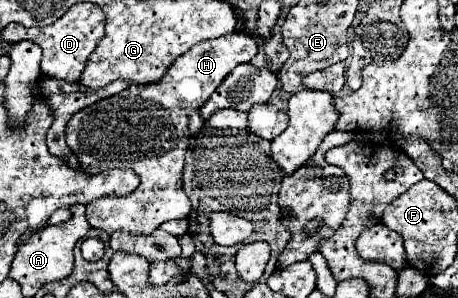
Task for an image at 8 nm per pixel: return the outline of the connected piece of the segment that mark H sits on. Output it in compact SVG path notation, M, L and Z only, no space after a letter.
M242 32L224 34L214 40L204 40L202 44L192 46L172 68L168 70L168 76L160 84L146 84L146 86L128 86L120 94L100 100L92 104L92 108L84 108L84 112L76 112L66 128L66 142L72 148L72 152L80 160L80 168L84 168L86 174L98 174L102 168L130 168L140 176L140 186L136 192L120 197L102 197L88 204L88 222L92 228L106 230L108 234L116 230L124 230L130 234L152 234L156 228L174 218L188 218L192 204L188 196L184 196L184 190L180 188L180 174L184 166L184 148L188 148L190 130L188 130L188 112L192 108L200 108L210 94L220 86L220 82L242 62L250 62L258 54L258 42L252 36L246 36Z

